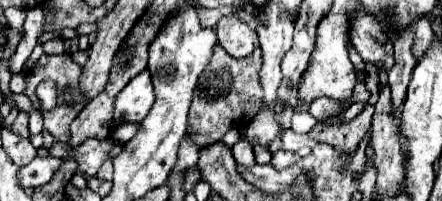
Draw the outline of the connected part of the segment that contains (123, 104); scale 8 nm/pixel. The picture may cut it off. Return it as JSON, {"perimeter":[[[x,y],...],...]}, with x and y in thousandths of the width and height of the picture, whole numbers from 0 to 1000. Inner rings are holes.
{"perimeter":[[[326,343],[267,463],[262,512],[258,512],[258,602],[262,612],[285,612],[285,602],[317,612],[335,572],[335,552],[353,493],[339,393],[344,393],[339,353]]]}

